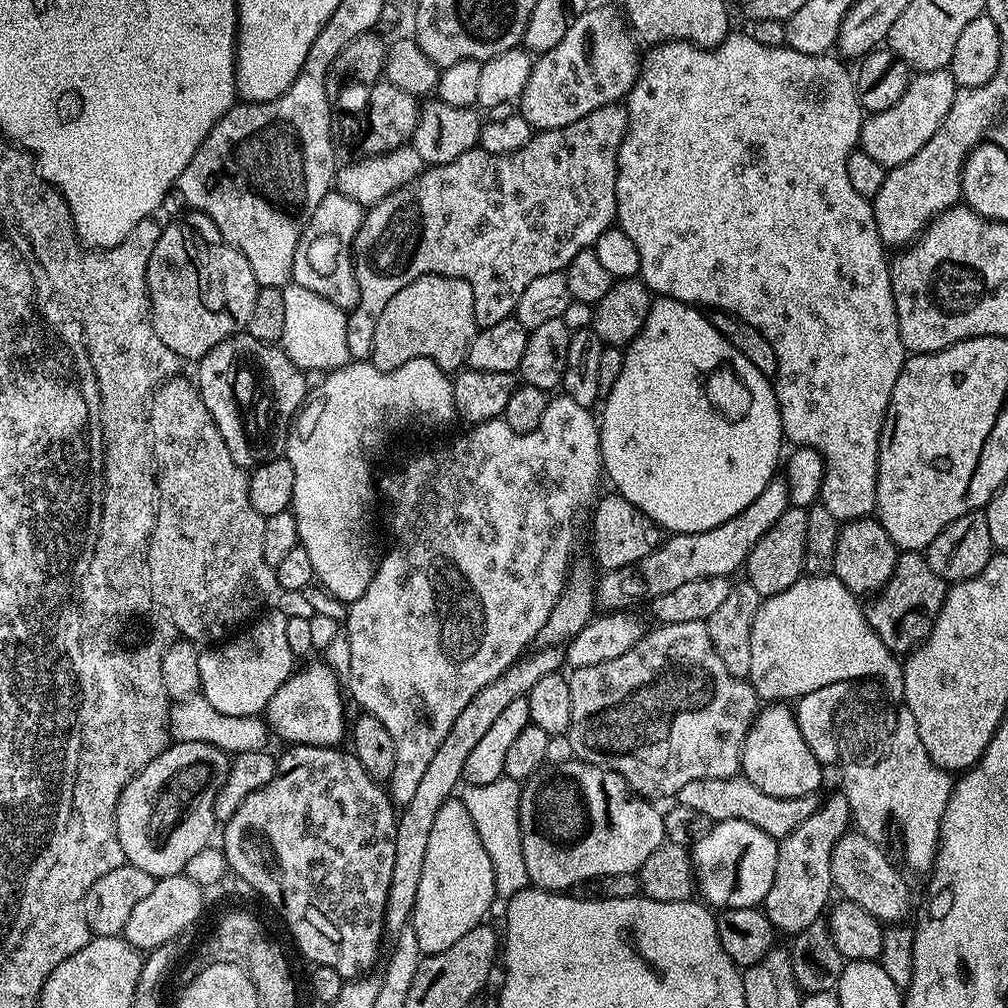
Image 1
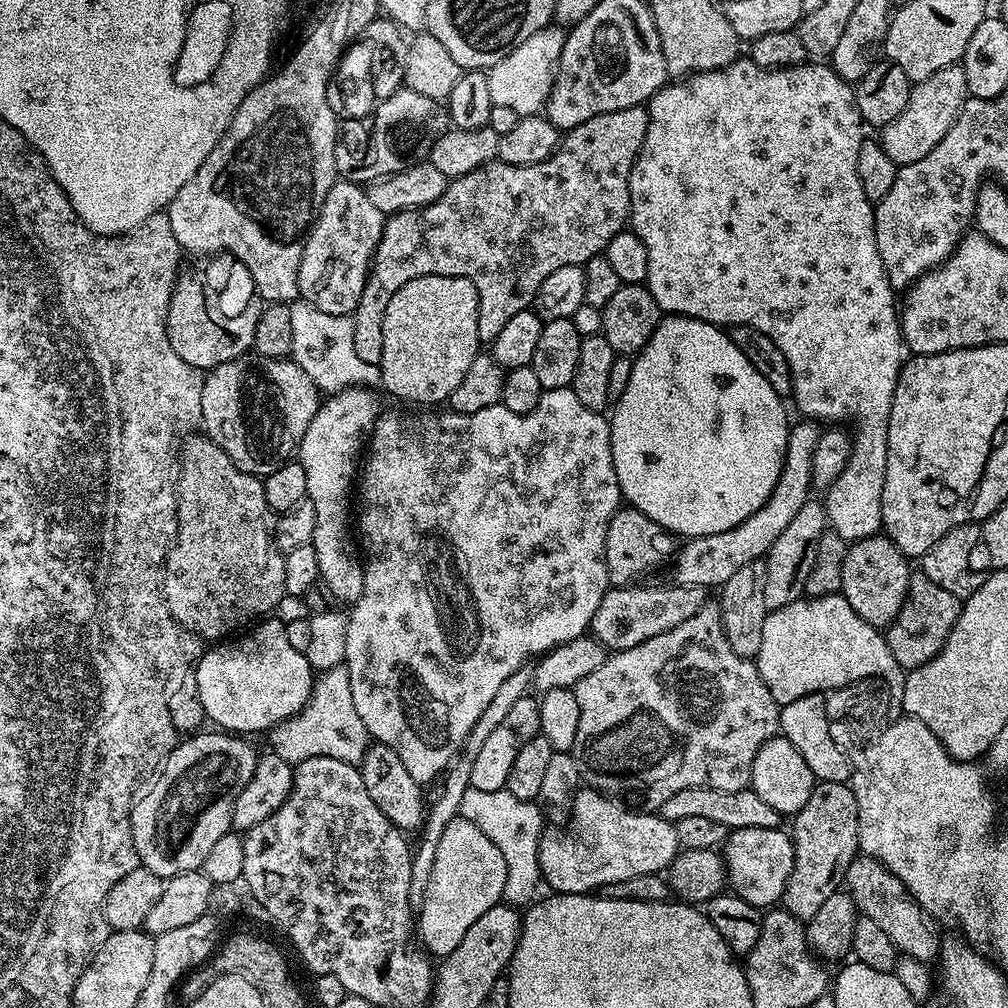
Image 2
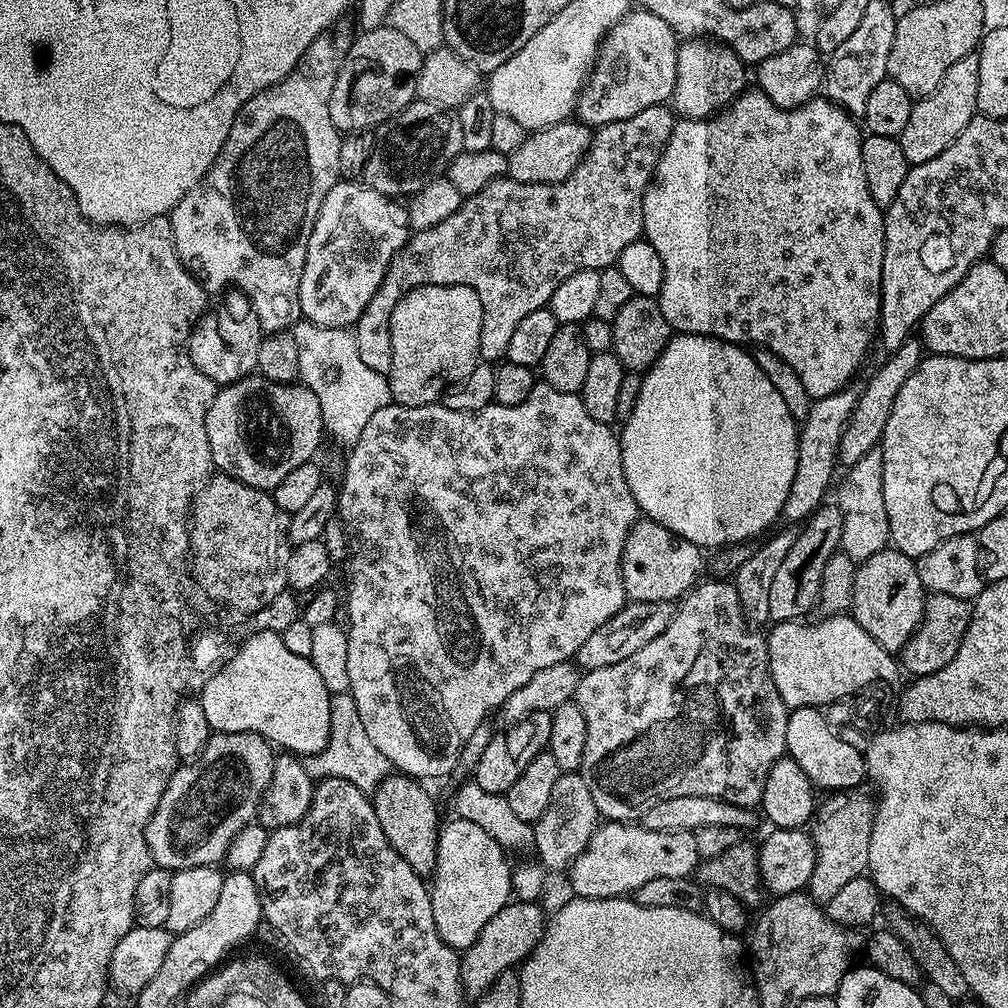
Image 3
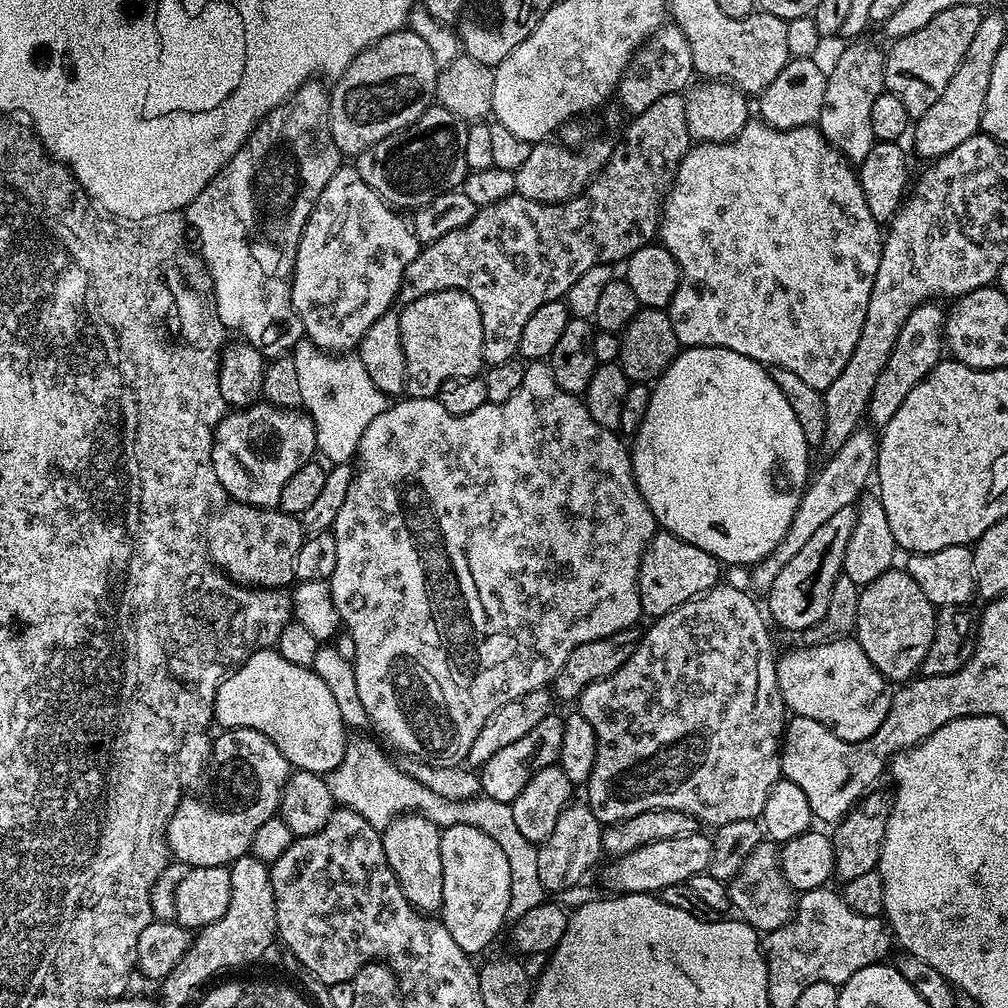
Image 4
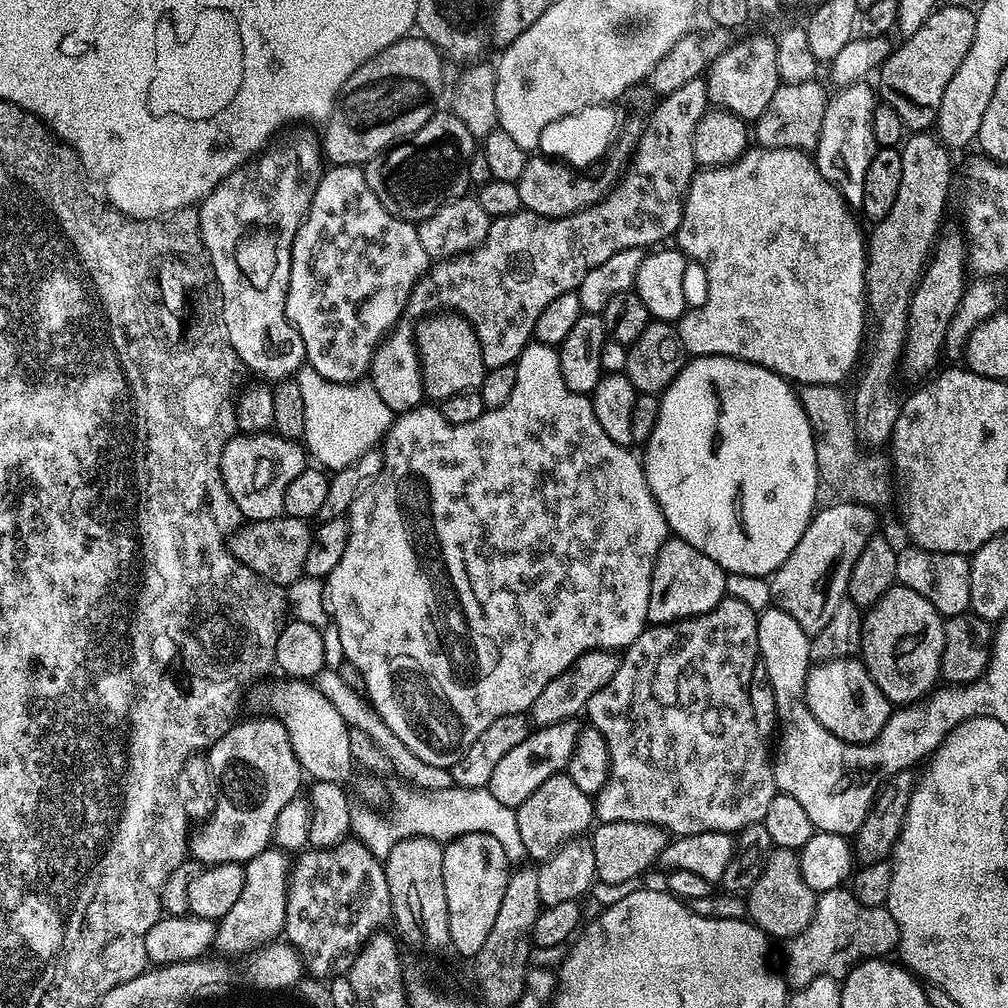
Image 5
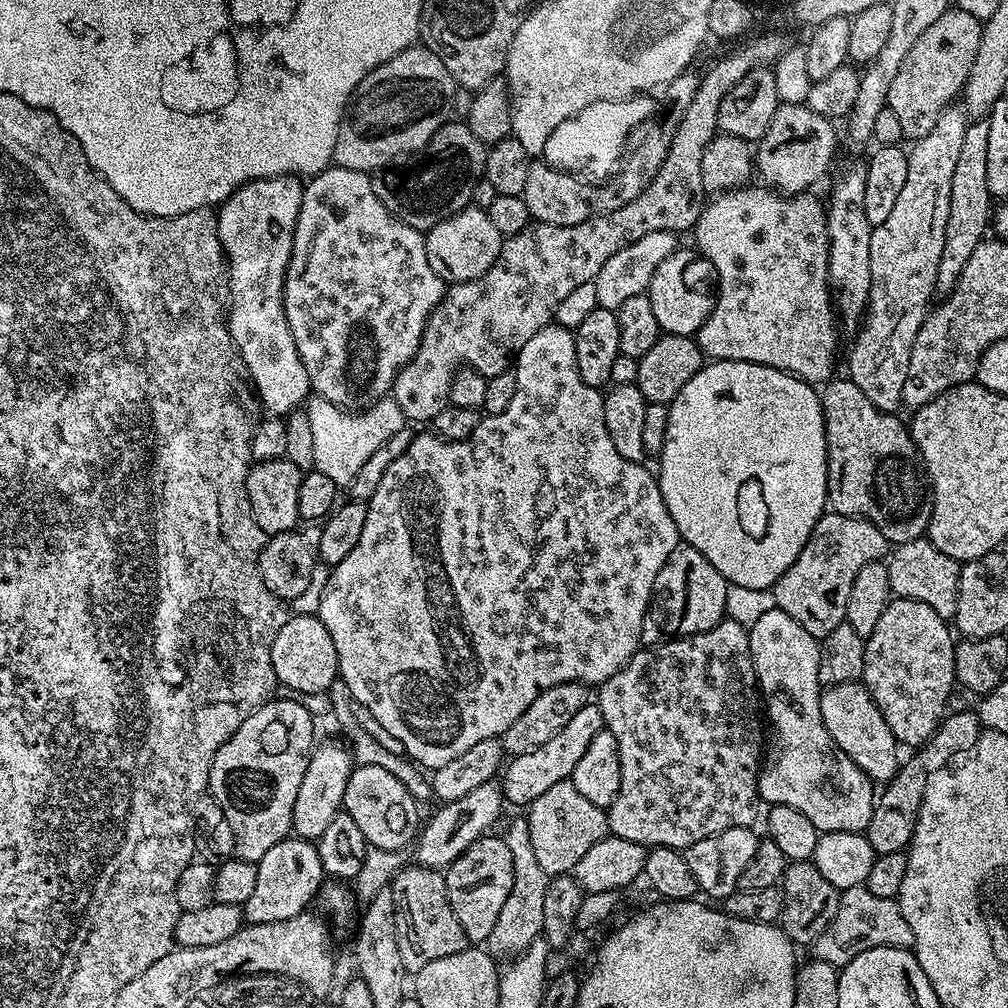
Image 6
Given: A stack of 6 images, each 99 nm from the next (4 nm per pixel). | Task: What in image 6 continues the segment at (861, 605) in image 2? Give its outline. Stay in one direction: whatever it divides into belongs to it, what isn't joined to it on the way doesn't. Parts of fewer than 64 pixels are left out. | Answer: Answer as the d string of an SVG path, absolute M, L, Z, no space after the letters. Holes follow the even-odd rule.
M894 598L888 603L886 610L882 610L878 626L874 626L874 634L870 634L864 641L862 682L874 698L878 710L882 710L882 718L886 718L886 726L890 726L896 741L901 745L909 744L909 749L915 750L930 740L949 711L948 699L952 696L952 688L957 687L954 670L956 644L952 636L954 637L954 632L949 621L934 614L934 609L926 606L926 602Z

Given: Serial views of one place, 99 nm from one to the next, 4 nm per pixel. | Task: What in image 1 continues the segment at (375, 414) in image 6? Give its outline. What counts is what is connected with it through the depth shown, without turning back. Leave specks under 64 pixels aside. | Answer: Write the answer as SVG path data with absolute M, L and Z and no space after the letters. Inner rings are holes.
M289 283L283 291L286 316L278 344L284 349L284 353L305 373L327 374L332 369L341 368L343 364L349 363L350 346L346 346L348 312L334 306L334 302L326 302L322 294L306 290L306 286Z

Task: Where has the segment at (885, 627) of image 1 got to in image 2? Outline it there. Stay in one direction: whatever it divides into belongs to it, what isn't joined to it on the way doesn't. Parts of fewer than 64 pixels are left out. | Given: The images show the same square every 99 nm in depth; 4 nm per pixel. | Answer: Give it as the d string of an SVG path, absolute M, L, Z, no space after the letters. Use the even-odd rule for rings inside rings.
M923 570L913 571L908 583L908 593L902 602L902 610L898 610L898 618L889 624L886 629L886 639L890 646L890 654L894 654L894 662L906 670L911 670L930 662L942 650L954 622L958 622L958 614L962 607L961 597L950 594L950 590L945 590L943 586L937 586L933 580L926 578Z

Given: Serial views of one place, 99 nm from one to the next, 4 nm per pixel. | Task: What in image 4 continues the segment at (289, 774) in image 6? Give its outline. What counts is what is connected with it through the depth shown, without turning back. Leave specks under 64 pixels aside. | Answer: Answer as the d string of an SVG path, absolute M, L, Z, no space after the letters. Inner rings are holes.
M229 728L227 730L221 731L212 741L212 762L214 765L214 776L216 772L216 776L220 779L220 796L196 796L200 794L188 794L181 799L180 804L174 810L174 814L170 818L170 822L168 823L168 831L166 833L166 848L169 853L172 852L177 861L181 864L187 864L189 868L205 868L206 866L230 866L236 861L238 858L242 858L243 856L249 855L252 839L254 838L254 834L258 834L258 826L262 826L262 822L266 822L271 816L277 815L278 809L280 807L280 799L282 798L282 794L284 793L284 787L286 786L286 782L288 781L288 777L290 775L290 765L288 763L287 758L285 758L282 754L282 751L278 750L278 746L274 744L266 736L266 734L262 734L258 730L254 729L232 729Z

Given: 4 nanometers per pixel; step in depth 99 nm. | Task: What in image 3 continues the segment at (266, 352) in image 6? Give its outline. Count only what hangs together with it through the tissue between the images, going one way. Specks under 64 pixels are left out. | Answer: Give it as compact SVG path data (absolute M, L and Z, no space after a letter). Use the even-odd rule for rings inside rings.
M344 22L337 23L310 42L306 54L302 54L298 66L286 79L254 94L254 98L238 110L216 163L170 213L176 252L188 271L212 294L222 291L227 284L233 284L231 287L252 303L254 314L258 314L260 331L264 334L287 332L302 319L300 283L310 234L322 198L326 198L341 179L342 134L334 126L328 108L334 102L332 91L353 39L354 32Z

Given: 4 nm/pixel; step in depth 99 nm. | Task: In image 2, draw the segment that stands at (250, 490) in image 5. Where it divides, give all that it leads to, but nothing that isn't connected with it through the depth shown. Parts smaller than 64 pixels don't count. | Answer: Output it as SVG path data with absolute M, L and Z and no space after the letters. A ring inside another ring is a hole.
M245 354L230 362L222 362L222 366L211 369L205 375L202 428L208 439L226 450L243 472L263 478L297 455L296 435L304 433L306 426L310 426L310 418L314 418L321 403L320 389L295 360ZM279 380L280 404L256 404L259 400L275 398ZM275 432L276 436L272 436Z

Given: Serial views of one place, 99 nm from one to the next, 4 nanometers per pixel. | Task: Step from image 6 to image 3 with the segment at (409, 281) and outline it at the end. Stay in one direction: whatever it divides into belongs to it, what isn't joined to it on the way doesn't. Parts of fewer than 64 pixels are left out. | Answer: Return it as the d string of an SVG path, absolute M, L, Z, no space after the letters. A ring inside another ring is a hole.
M338 182L330 194L322 198L322 206L316 215L306 250L306 266L302 266L300 315L318 326L351 329L358 322L362 310L366 310L366 302L374 298L390 262L400 253L402 246L408 243L410 225L407 211L401 205L399 208L395 199L367 188L363 182L344 183Z

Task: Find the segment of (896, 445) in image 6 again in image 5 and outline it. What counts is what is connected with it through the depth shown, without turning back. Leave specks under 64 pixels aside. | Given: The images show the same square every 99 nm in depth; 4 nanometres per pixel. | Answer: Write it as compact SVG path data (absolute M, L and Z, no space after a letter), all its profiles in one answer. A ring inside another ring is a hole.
M802 384L798 395L806 418L810 418L810 430L814 434L814 458L818 462L821 485L833 488L839 499L854 504L865 504L880 510L883 504L894 500L894 469L887 455L876 450L869 454L862 447L852 420L852 405L845 389L834 384Z

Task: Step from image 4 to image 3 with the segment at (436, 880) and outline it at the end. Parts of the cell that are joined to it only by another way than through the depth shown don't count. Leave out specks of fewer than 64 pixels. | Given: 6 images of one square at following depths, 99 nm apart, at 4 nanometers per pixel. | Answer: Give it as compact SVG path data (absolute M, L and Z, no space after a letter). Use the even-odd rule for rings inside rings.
M389 774L376 787L371 797L374 810L378 814L378 822L382 826L382 834L406 858L410 870L417 872L419 876L431 877L436 870L436 855L438 846L436 839L440 837L442 819L436 814L436 804L432 796L427 792L421 781L403 774Z

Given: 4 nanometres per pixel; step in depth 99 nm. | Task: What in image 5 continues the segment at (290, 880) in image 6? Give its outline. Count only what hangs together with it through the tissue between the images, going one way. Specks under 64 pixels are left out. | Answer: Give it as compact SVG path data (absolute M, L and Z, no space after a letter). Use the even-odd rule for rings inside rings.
M269 846L266 850L262 850L262 854L250 858L244 864L244 873L246 886L242 886L238 902L234 902L230 914L223 916L216 927L215 951L228 958L245 957L255 952L257 948L273 943L283 933L286 922L289 853L282 852L275 846Z

